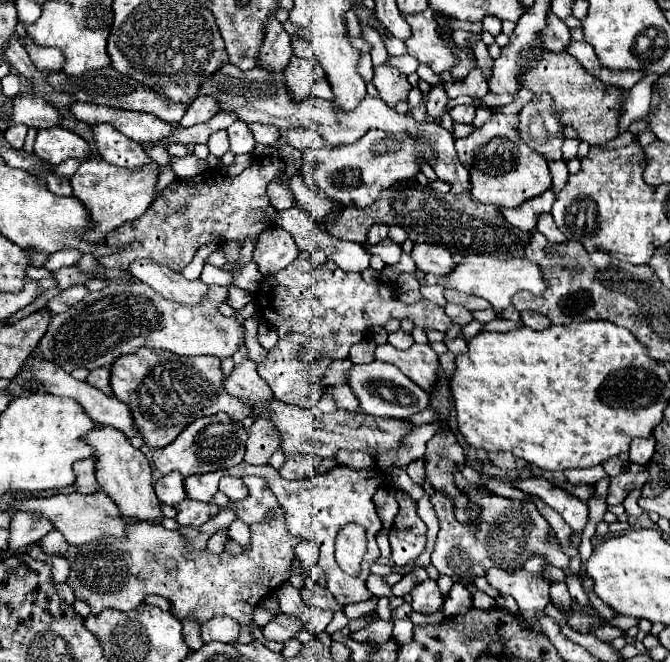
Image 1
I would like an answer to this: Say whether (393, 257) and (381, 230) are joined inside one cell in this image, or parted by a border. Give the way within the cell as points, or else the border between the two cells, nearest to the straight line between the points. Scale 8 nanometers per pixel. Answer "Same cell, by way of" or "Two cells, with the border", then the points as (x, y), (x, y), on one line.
Two cells, with the border (366, 242), (370, 246), (373, 246), (377, 243), (380, 243), (381, 241), (389, 239)

